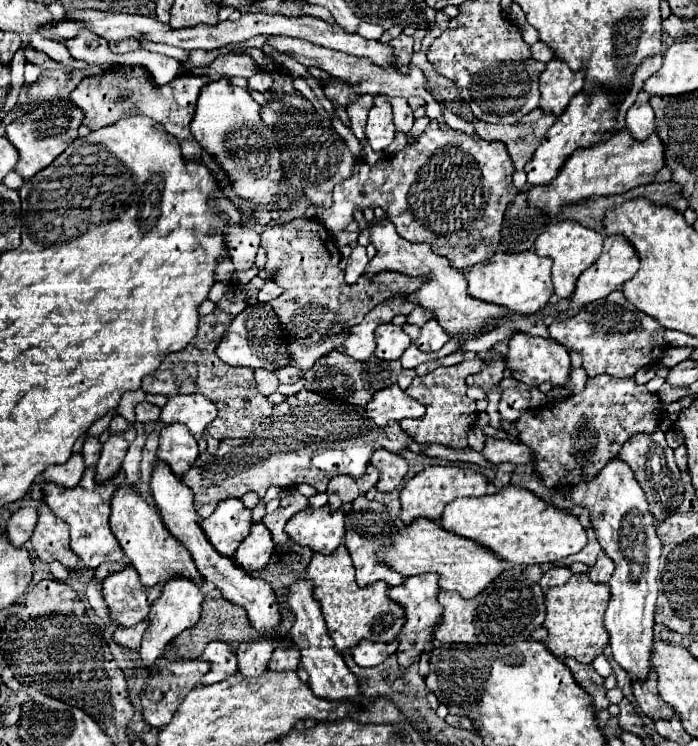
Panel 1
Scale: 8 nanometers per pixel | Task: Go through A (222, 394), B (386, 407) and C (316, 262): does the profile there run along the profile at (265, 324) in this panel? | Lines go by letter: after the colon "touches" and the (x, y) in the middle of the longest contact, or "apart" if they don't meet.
A: touches (223, 335)
B: apart
C: touches (287, 347)

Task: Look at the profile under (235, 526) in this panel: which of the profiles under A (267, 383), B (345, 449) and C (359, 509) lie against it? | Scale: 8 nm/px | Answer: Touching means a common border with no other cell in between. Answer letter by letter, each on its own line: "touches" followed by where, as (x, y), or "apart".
A: apart
B: touches (217, 505)
C: apart

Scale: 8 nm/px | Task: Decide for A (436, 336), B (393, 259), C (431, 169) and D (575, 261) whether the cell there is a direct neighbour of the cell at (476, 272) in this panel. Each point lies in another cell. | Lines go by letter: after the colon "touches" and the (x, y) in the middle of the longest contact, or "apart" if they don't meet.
A: apart
B: touches (481, 299)
C: touches (481, 261)
D: touches (551, 267)

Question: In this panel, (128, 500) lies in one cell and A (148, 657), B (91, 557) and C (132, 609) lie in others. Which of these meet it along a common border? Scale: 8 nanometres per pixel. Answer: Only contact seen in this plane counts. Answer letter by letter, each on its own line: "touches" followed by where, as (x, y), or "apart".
A: touches (181, 575)
B: touches (109, 521)
C: touches (140, 580)

